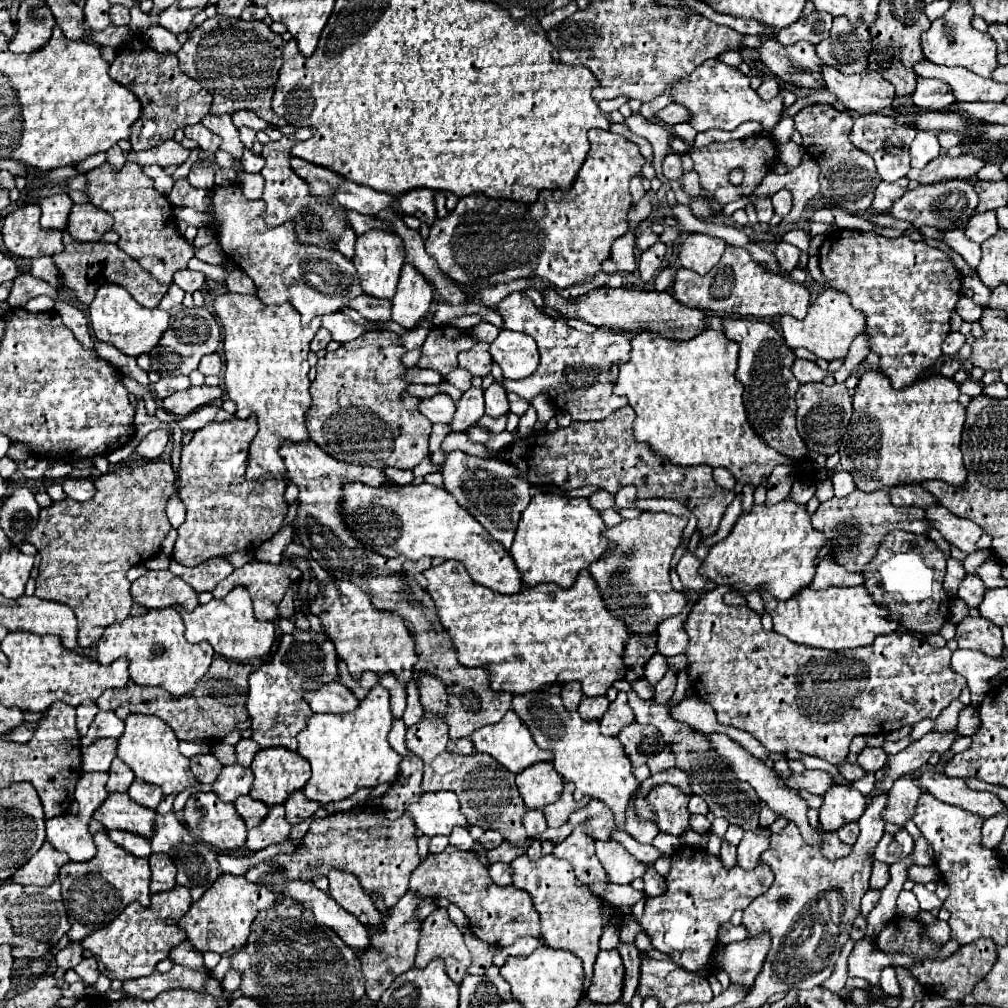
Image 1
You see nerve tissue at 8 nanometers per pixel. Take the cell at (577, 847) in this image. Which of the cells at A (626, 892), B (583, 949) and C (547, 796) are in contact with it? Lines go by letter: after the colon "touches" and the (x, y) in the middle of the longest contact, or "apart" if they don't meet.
A: touches (599, 883)
B: touches (573, 872)
C: apart

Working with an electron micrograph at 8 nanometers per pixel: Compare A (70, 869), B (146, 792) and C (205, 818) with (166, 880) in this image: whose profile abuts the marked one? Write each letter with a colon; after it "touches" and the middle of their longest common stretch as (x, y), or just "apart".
A: touches (150, 875)
B: apart
C: apart

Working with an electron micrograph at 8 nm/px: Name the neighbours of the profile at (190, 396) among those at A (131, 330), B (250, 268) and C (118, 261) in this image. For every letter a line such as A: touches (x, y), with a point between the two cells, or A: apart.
A: apart
B: apart
C: apart

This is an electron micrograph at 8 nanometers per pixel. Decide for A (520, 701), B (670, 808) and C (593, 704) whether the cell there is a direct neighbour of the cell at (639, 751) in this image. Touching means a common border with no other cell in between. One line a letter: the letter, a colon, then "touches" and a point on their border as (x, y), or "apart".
A: touches (625, 751)
B: apart
C: apart

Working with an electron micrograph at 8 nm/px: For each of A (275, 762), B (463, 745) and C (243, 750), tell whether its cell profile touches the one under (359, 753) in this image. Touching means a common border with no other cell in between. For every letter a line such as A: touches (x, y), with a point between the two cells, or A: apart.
A: touches (309, 766)
B: apart
C: apart

